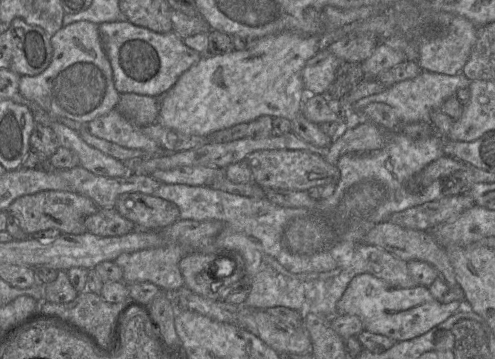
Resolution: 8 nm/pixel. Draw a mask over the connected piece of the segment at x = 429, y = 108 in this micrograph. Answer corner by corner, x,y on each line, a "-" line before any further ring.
422,70
422,72
415,78
397,82
385,90
363,97
353,104
353,108
359,117
359,123
370,120
363,109
372,102
382,102
391,106
399,121
400,131
401,125
424,122
431,124
432,112
441,108
443,103
450,96
454,96
456,91
460,88
469,87
470,80
460,72
455,75
440,74
432,71

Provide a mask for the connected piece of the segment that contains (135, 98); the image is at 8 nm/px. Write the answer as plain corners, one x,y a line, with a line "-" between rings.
122,93
116,109
135,125
144,128
157,121
160,100
158,97

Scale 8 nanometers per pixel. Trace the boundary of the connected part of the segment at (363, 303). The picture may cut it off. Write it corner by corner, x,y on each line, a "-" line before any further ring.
371,273
356,275
337,303
338,314
355,315
362,321
364,330
387,336
396,342
410,340
428,332
459,309
469,309
466,300
438,302
427,286
395,288

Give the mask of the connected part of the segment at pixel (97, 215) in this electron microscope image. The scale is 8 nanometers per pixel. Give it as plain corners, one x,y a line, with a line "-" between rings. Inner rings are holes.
99,208
94,214
85,218
84,225
88,232
102,237
121,236
136,229
136,225
121,216
115,208

